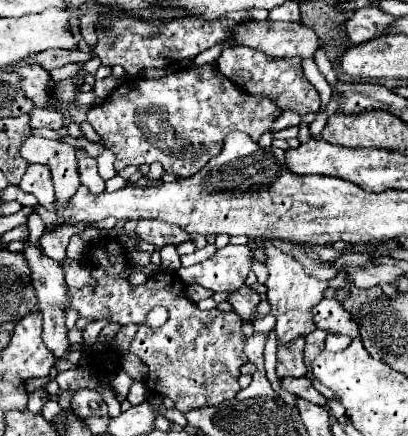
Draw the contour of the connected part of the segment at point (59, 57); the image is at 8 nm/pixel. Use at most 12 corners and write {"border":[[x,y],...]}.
{"border":[[41,51],[33,55],[31,63],[39,63],[47,71],[67,63],[85,63],[95,53],[65,51]]}

